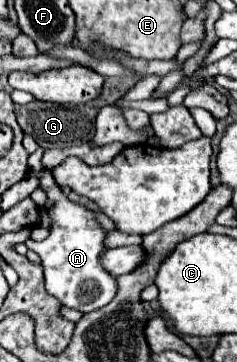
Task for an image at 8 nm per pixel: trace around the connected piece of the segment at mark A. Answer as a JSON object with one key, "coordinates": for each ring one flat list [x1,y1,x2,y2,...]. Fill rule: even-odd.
{"coordinates":[[40,169,34,171,40,177,40,187,46,191,48,199,54,201,54,207,48,209,50,217,52,217,52,227,50,227,50,237,46,237,44,241,36,243,36,245,28,245,30,249,34,249,44,265,44,275,46,275,46,291,54,297,60,299,60,303,64,307,70,309,78,309,78,311,92,311,92,309,100,309,106,303,112,301,114,293,116,293,116,279,106,273,100,265,98,265,98,255,106,249,104,247,104,235,106,231,98,225,94,213,85,206,70,203,62,191,60,185,56,183,54,175,50,169],[94,283,94,287,98,289,98,295,92,301,82,301,84,297,84,285]]}

